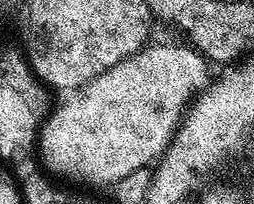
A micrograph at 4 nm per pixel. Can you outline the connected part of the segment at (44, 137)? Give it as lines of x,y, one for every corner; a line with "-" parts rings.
186,44
154,45
143,47
84,85
65,91
57,104
55,101
39,129
38,141
38,158
49,175
88,186
108,188
129,173
145,169
169,149
182,112
185,113
195,92
207,85
208,62
197,50

